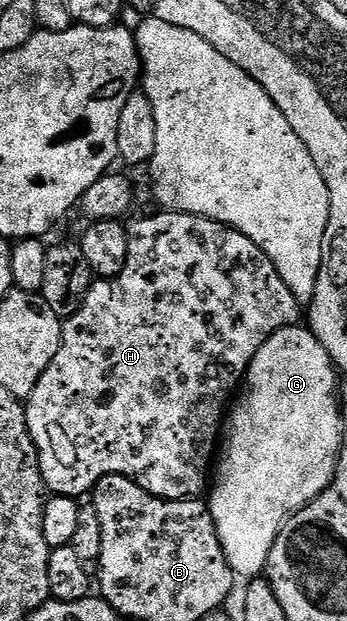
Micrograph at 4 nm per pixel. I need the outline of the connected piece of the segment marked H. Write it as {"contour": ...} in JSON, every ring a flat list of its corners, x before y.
{"contour":[[180,210,156,213,128,227,129,259,117,277,94,281,89,288,89,295,81,301,81,307,64,319,59,352,55,360,51,360,47,372,39,376,39,384,35,384,27,399,27,424,37,446,46,487,54,495,80,499,81,494,88,495,97,482,109,474,125,474,157,498,170,498,172,502,200,499,211,482,211,471,215,466,215,455,219,450,219,439,223,434,223,423,231,399,238,393,245,375,249,373,255,352,259,352,266,340,284,326,302,321,302,303,293,294,292,287,285,283,285,277,277,270,267,251,255,240,234,226,224,226,214,218,182,214]]}

